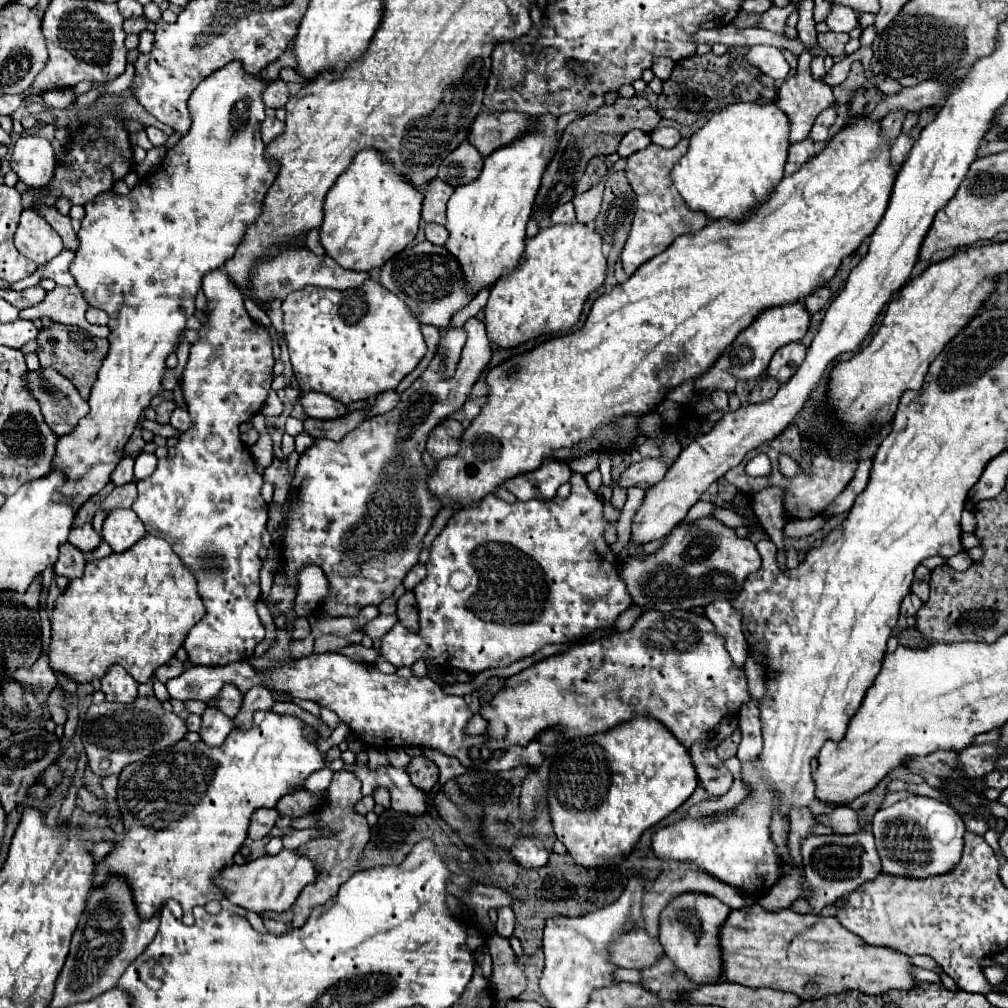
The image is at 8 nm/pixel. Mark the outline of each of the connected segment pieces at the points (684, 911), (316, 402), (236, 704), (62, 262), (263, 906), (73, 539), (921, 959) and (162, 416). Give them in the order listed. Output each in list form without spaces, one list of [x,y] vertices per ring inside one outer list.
[[[697,892],[675,898],[661,912],[659,940],[663,940],[663,948],[667,948],[669,960],[687,976],[689,982],[703,986],[723,980],[723,954],[719,934],[729,912],[729,906],[725,906],[721,900],[715,900],[715,896]]]
[[[305,392],[299,398],[305,414],[317,420],[331,420],[347,414],[347,408],[323,392]]]
[[[225,684],[223,690],[219,692],[219,696],[215,698],[215,704],[219,704],[219,708],[223,708],[223,712],[227,712],[227,716],[237,716],[237,712],[241,710],[243,704],[243,694],[237,686],[233,684]]]
[[[63,248],[53,260],[49,260],[49,264],[38,268],[31,276],[11,284],[9,288],[14,291],[23,291],[28,287],[38,285],[43,278],[51,278],[59,286],[71,286],[71,284],[75,284],[71,272],[69,272],[69,262],[73,260],[73,256],[75,254],[69,248]]]
[[[283,848],[275,856],[263,854],[247,864],[241,864],[241,866],[233,864],[233,866],[223,868],[223,872],[217,876],[217,886],[223,888],[225,896],[233,904],[261,914],[265,910],[275,910],[275,912],[289,910],[295,904],[295,900],[299,898],[301,890],[315,878],[317,878],[317,868],[311,858],[307,858],[303,854],[299,856],[297,850]]]
[[[83,524],[83,526],[75,526],[69,534],[69,542],[79,548],[81,552],[91,552],[99,546],[101,536],[93,530],[91,524]]]
[[[913,956],[911,960],[913,960],[913,964],[919,966],[919,968],[933,970],[933,972],[937,972],[937,974],[943,974],[943,968],[941,968],[933,958],[929,958],[929,956]]]
[[[173,400],[161,402],[161,404],[157,406],[157,422],[159,422],[159,424],[167,424],[173,410],[175,410],[175,402],[173,402]]]

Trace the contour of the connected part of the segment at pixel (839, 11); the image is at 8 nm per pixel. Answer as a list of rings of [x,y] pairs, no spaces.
[[[831,6],[825,24],[833,32],[851,32],[857,26],[857,16],[851,8],[847,6]]]

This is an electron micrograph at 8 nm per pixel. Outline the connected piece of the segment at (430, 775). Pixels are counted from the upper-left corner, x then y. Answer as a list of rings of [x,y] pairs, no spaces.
[[[413,756],[405,770],[407,770],[411,782],[413,782],[417,788],[421,788],[423,792],[429,792],[429,790],[435,786],[437,778],[439,778],[439,770],[437,770],[435,762],[431,762],[431,760],[425,758],[425,756]]]

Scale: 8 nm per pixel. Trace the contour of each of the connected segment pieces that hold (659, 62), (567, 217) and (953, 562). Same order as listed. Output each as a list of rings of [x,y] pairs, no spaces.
[[[661,56],[661,58],[653,58],[653,66],[651,66],[651,70],[655,70],[655,76],[657,76],[657,78],[667,80],[667,78],[671,76],[673,66],[675,66],[675,62],[673,62],[671,58]]]
[[[565,202],[563,206],[557,206],[551,214],[551,220],[553,224],[569,224],[569,222],[575,222],[575,210],[573,210],[573,204],[571,202]]]
[[[959,552],[959,554],[955,554],[953,558],[949,558],[947,564],[949,564],[951,568],[955,568],[955,570],[965,570],[967,566],[973,564],[973,560],[967,556],[967,552]]]

